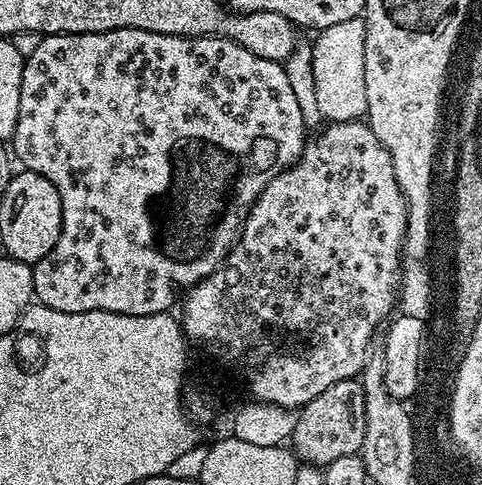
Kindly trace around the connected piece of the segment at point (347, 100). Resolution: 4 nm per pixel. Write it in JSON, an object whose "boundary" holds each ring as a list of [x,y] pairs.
{"boundary":[[[362,17],[344,19],[344,23],[321,30],[315,37],[318,38],[312,41],[312,75],[316,83],[319,114],[330,123],[365,118],[368,103],[368,95],[364,91],[365,20]]]}

